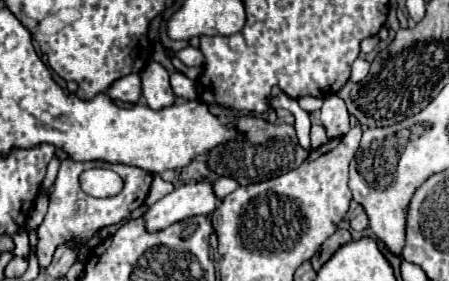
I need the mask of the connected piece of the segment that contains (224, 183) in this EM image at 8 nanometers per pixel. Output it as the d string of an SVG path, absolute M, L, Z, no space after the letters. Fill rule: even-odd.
M230 176L218 178L218 180L214 180L212 184L214 184L214 192L216 192L216 196L218 196L220 200L222 200L226 194L230 194L230 192L234 192L234 190L238 188L238 182L236 182L234 178L230 178Z

